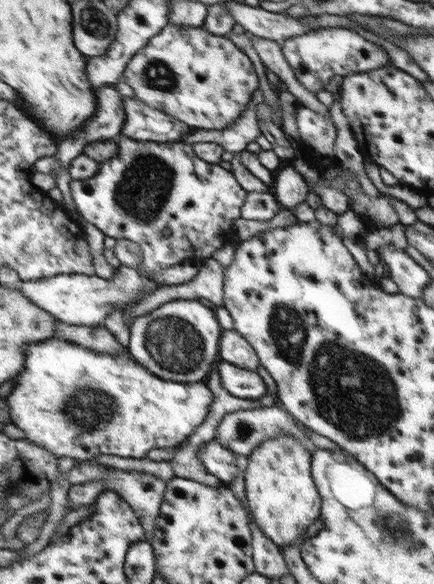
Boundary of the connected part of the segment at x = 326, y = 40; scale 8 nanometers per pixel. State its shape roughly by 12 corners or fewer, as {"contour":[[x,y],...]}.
{"contour":[[350,28],[280,43],[293,75],[324,91],[334,75],[390,67],[388,53]]}

